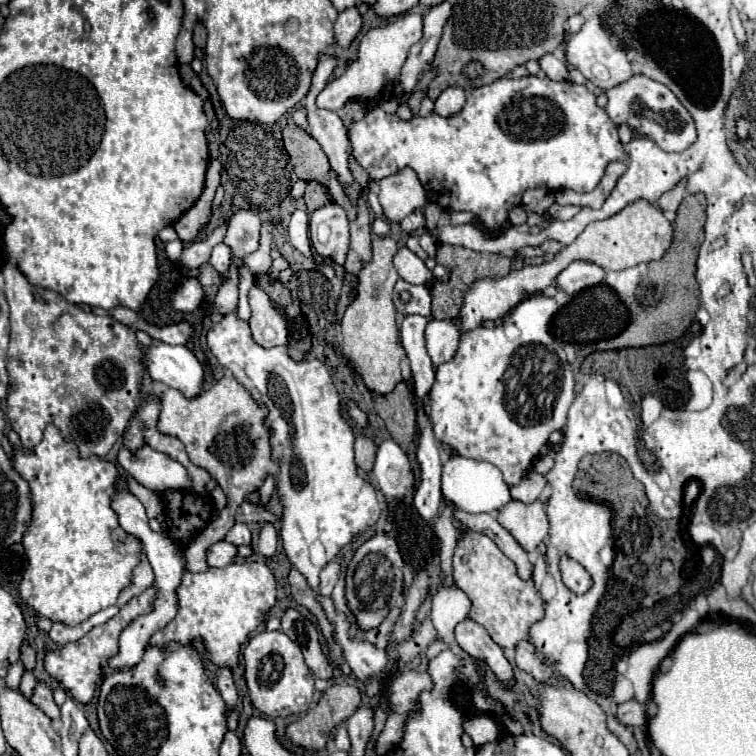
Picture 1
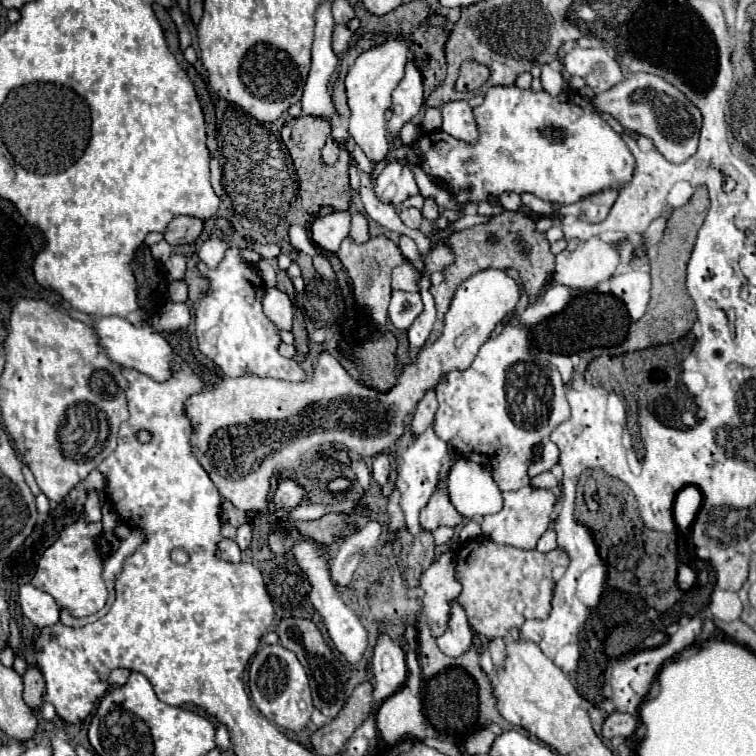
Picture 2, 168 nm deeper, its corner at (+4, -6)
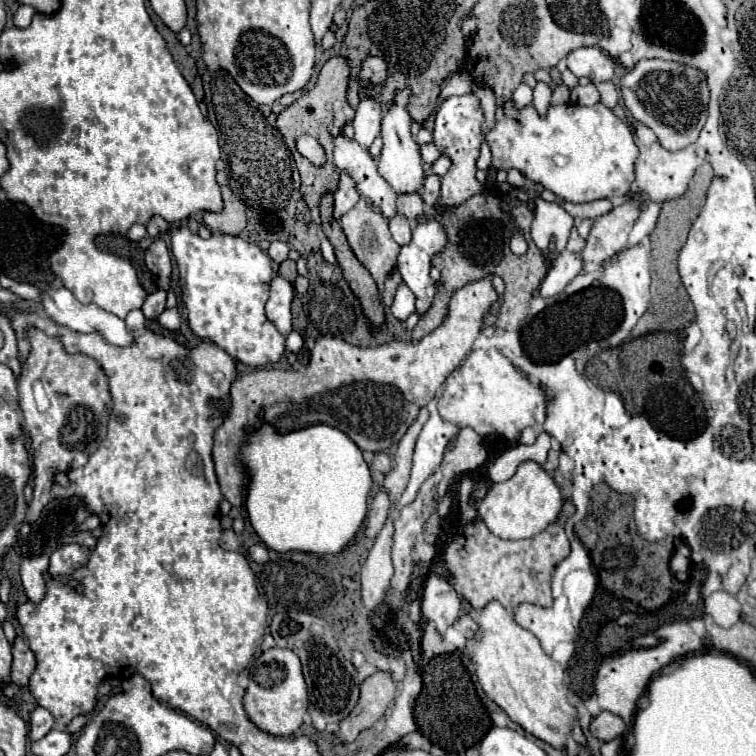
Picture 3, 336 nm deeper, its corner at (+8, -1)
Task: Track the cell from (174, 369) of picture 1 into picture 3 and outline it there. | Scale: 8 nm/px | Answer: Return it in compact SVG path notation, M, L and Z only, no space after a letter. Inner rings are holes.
M45 285L43 287L43 293L41 293L41 303L43 303L43 309L47 311L47 315L51 319L55 319L59 325L65 325L73 331L79 331L79 333L91 333L93 329L97 329L107 343L111 345L119 345L119 347L125 347L125 345L131 345L133 343L133 333L125 327L125 321L119 319L117 315L109 313L109 311L103 311L99 309L95 303L81 303L69 289L65 287L53 287L53 285Z

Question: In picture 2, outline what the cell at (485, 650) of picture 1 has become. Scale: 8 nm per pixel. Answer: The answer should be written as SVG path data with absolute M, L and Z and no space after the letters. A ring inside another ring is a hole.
M453 602L449 628L441 638L437 638L437 646L447 656L461 656L473 646L473 630L471 630L471 626L467 622L465 610L457 602Z

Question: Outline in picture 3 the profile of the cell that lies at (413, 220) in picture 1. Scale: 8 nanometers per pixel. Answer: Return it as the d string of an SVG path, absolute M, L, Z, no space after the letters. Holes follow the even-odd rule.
M419 193L397 195L395 205L397 205L397 213L403 215L403 217L407 217L409 221L417 219L423 213L423 209L425 209L425 203L423 203L423 199L421 199Z

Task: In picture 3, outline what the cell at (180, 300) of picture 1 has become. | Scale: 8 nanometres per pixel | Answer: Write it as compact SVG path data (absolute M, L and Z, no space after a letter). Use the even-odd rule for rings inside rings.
M165 309L159 315L157 321L161 323L161 327L165 327L169 331L177 331L179 329L179 313L177 313L177 309Z

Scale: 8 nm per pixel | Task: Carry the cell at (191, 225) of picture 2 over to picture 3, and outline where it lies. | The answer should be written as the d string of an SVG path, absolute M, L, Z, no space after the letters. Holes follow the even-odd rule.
M153 215L149 221L147 221L147 233L151 235L151 237L157 237L159 233L165 233L167 231L167 227L169 227L169 223L163 219L163 217L159 217L159 215Z

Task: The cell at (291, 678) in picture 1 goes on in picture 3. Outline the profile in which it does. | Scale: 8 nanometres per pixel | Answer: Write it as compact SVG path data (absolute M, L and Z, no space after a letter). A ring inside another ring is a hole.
M273 647L261 653L251 667L251 683L243 697L243 709L247 717L265 733L273 737L291 737L303 723L307 711L307 687L301 673L297 655L289 649Z

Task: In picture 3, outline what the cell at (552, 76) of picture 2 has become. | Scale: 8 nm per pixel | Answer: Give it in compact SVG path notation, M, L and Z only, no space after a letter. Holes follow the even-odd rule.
M537 83L535 87L535 97L533 97L533 107L537 109L539 115L545 115L551 103L551 89L545 83Z

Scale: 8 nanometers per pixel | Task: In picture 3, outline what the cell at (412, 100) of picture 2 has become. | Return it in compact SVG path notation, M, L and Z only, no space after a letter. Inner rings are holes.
M403 89L395 97L395 105L389 107L387 115L381 121L381 135L383 135L383 151L379 159L379 173L383 179L393 187L395 193L417 193L423 187L425 181L425 167L419 153L419 145L415 143L411 135L411 117L407 113L407 101L409 101L409 89Z

